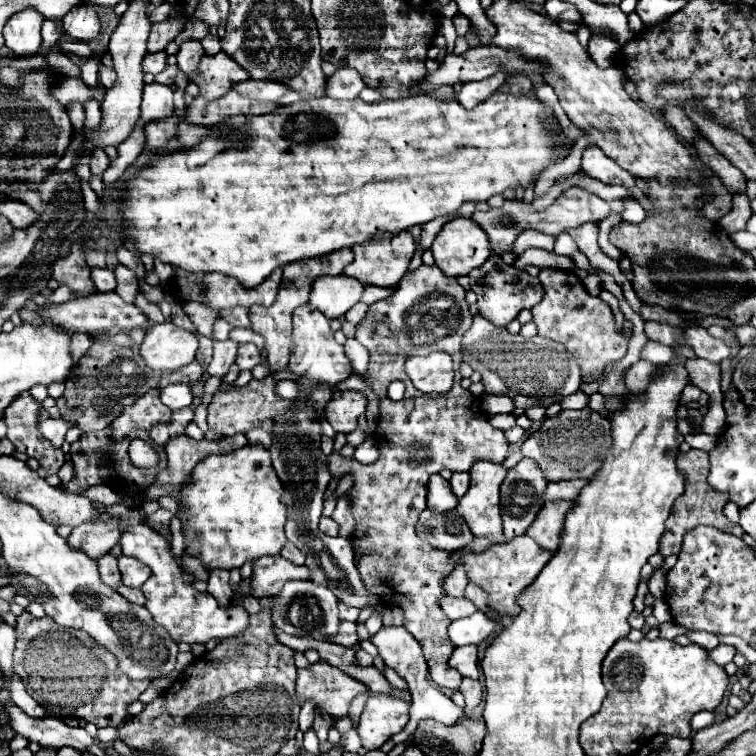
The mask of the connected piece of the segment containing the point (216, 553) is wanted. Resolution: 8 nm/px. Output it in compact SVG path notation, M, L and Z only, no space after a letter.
M263 444L245 446L229 454L209 456L197 464L193 470L193 480L181 490L181 506L189 506L189 512L181 516L183 522L183 536L185 536L185 552L197 556L205 568L223 568L233 570L241 568L245 560L257 560L261 556L279 554L285 538L285 522L287 522L287 506L283 504L285 486L275 474L271 466L269 450Z

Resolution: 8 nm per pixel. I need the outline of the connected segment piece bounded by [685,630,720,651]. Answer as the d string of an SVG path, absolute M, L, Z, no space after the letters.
M687 630L685 635L691 640L691 642L698 644L709 651L713 650L720 644L716 635L705 631Z

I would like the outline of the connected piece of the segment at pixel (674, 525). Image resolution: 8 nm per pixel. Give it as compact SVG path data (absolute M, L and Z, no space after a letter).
M689 450L687 454L679 454L677 456L677 468L685 474L687 482L685 482L685 492L683 496L679 496L673 504L673 512L667 520L667 528L661 536L659 542L659 554L661 556L671 556L671 554L679 554L681 550L681 542L685 532L689 532L691 528L699 526L699 524L707 524L707 526L715 526L719 530L727 530L729 534L735 534L739 538L743 538L743 528L739 524L733 524L725 518L723 514L723 506L725 506L725 496L721 496L719 492L713 492L713 488L709 488L707 482L707 474L709 474L709 456L701 450Z

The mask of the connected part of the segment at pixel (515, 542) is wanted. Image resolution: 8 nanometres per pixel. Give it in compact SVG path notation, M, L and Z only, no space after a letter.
M527 534L513 538L505 544L493 544L481 554L463 554L461 562L465 566L465 572L469 580L477 586L481 586L489 594L489 606L497 610L499 614L517 616L521 606L517 604L519 594L533 584L537 574L543 570L543 566L549 562L553 552L543 550L537 542L533 542Z

